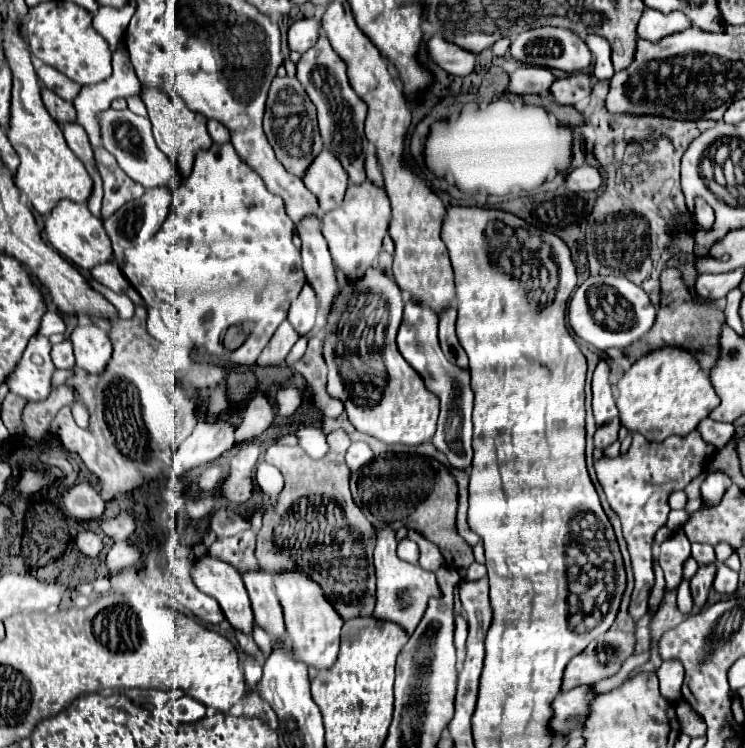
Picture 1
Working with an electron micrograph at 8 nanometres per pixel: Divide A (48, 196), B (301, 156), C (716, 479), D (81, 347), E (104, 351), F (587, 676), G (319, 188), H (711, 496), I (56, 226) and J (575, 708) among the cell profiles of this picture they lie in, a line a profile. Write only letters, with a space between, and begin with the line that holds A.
A
B
C H
D E
F
G
I
J

